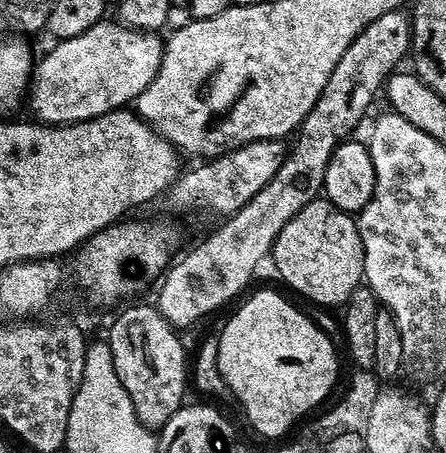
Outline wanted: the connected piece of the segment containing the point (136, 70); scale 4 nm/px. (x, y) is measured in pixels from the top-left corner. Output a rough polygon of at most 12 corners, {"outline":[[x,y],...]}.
{"outline":[[96,22],[40,55],[27,110],[70,126],[136,103],[160,33]]}

